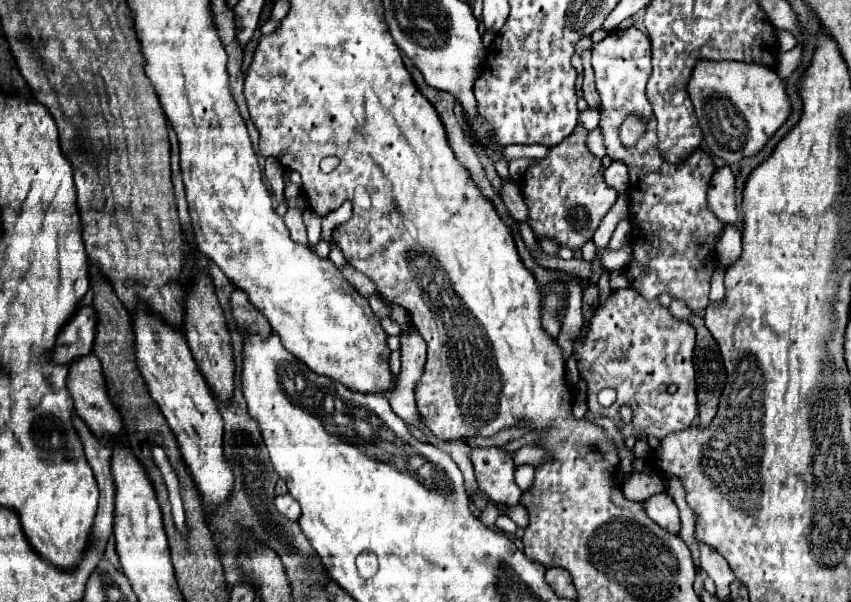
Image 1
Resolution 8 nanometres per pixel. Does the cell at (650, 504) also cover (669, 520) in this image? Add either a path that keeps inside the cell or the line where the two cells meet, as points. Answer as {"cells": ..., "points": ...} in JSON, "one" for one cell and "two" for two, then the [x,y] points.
{"cells":"one","points":[[661,515]]}

